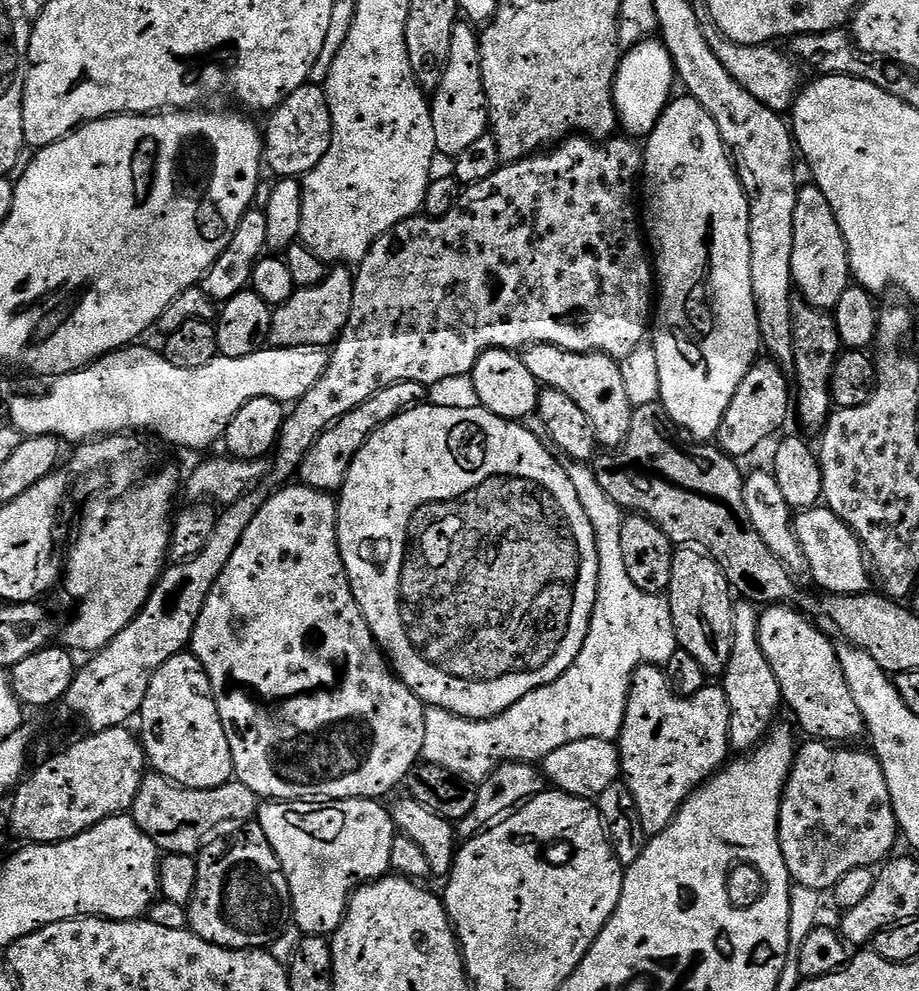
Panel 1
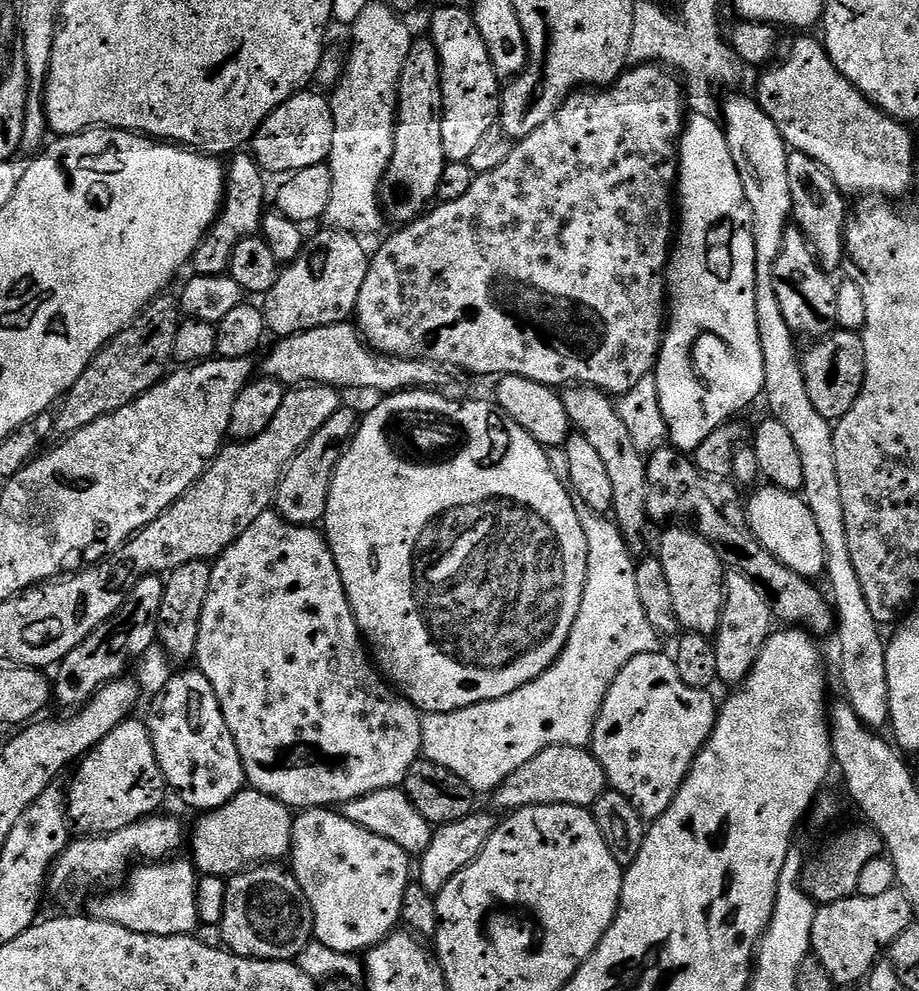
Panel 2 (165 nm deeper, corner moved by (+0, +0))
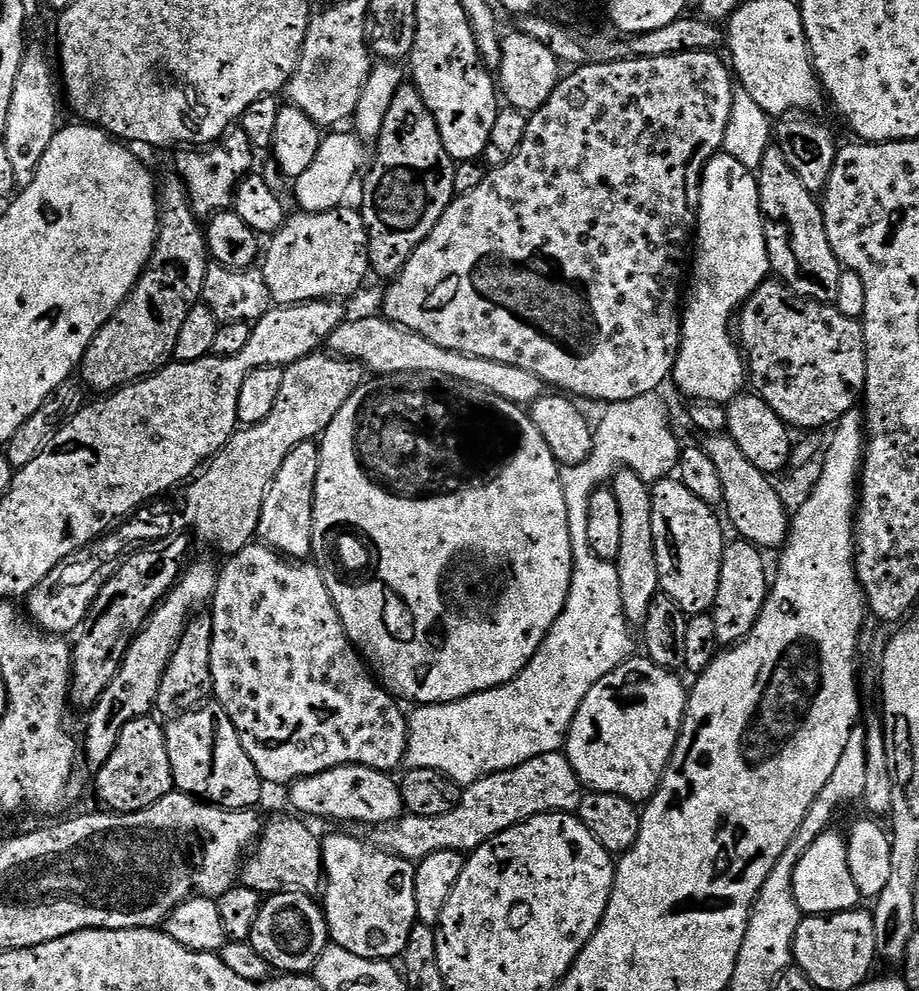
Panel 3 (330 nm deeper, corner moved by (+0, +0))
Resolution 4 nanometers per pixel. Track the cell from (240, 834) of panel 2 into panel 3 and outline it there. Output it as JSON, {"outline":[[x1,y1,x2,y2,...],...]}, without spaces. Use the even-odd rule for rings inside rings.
{"outline":[[295,815,280,816,263,825,262,835,255,845,254,851,242,865,242,884,261,894,271,894,281,890,304,892,315,897,321,891,324,878,322,862,322,840,315,836,303,819]]}

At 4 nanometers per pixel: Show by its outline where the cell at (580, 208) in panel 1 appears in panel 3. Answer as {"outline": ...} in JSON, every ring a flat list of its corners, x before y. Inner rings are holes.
{"outline":[[715,51,680,52,670,56,642,57,640,59,610,62,609,64,583,64,580,67,573,67,569,71,569,76,567,73,560,83,556,85,554,94,550,94,547,102,537,112,529,115,526,138,522,138,522,146,518,146,518,154,514,154,514,158,510,158,510,162,506,162,502,166,489,168,486,179,476,189,470,190,470,194,457,195,453,199,452,205,442,214,442,218,438,218,438,226,434,226,434,230,430,230,430,234,414,250,414,254,410,254,406,266,402,266,402,270,397,276,391,277,389,284,392,285,384,292,384,309,382,309,384,319,392,324,398,324,414,334,422,334,422,338,434,342,436,346,442,346,444,350,454,350,474,358,490,358,490,362,506,362,506,366,518,366,518,370,526,370,530,374,537,376,539,380,544,381,545,385,552,387,553,384,556,387,553,389,564,394,571,394,581,401,604,400,603,403,609,405,620,403,623,400,639,398,642,394,660,392,663,389,663,384,667,380,669,383,670,377,675,373,676,359,680,353,680,326,682,323,680,275,683,272,685,275,686,265,690,260,690,245,696,235,696,215,700,209,700,183,704,177,704,168,710,162,710,158,723,149,726,126,730,122,731,104,734,102,733,73,730,71,729,65,725,61,723,64,718,56]]}

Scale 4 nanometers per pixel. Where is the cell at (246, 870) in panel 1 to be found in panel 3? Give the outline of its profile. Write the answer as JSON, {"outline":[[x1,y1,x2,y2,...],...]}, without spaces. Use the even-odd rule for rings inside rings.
{"outline":[[281,890,261,903,250,942,262,958,280,974,308,974,315,969,322,950,328,947,328,923,323,907,304,892]]}

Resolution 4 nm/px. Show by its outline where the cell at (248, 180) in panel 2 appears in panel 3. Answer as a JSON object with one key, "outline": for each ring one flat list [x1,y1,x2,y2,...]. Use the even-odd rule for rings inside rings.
{"outline":[[240,126,233,127,224,133,221,140,199,150,184,150,176,160,175,171,188,190,188,203,197,218,211,218,217,212,226,212,233,207,238,186,244,177,253,171,257,153,247,140]]}

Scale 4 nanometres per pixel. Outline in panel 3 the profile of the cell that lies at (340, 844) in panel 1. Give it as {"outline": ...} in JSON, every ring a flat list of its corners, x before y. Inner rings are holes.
{"outline":[[344,832,323,837,322,907,328,935,331,943,358,954,358,958,392,962,403,957,406,938,418,923,414,902,416,864,364,840]]}

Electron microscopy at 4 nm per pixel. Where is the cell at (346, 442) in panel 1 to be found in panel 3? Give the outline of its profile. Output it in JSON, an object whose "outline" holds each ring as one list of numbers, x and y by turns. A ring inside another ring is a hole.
{"outline":[[307,440,282,462,274,482,266,490,266,502,262,502,262,518,256,531,259,543,267,544,282,556,297,562,312,556,312,539,314,538,314,502,316,501,316,483,320,465,320,446,316,440]]}

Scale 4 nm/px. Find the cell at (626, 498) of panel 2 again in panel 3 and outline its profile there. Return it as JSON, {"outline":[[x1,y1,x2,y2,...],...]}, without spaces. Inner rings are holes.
{"outline":[[623,468,610,481,614,498,618,498,618,510,622,517,622,539,618,558,614,562,618,570,618,586,622,589,622,608,629,625,643,626,646,614,650,614,650,602,661,595,658,578,658,558,654,554,654,514,652,490,632,469]]}

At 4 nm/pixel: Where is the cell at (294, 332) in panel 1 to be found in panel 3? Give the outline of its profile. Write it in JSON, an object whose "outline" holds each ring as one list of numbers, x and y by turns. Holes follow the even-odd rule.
{"outline":[[341,206,324,213,297,211,272,233,262,256,262,271,277,305,311,300,344,302,363,286,364,279,370,276,368,231,363,215,348,207]]}

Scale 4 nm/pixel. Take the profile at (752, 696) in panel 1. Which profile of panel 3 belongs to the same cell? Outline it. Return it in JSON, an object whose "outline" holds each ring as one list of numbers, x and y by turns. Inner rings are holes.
{"outline":[[743,538,725,543,722,554,722,574,718,574,718,598,714,602,710,615,714,618,714,627,721,646,741,644,754,630,754,622,762,614,762,606,768,600,770,591,770,568,764,565,765,553,756,545]]}

